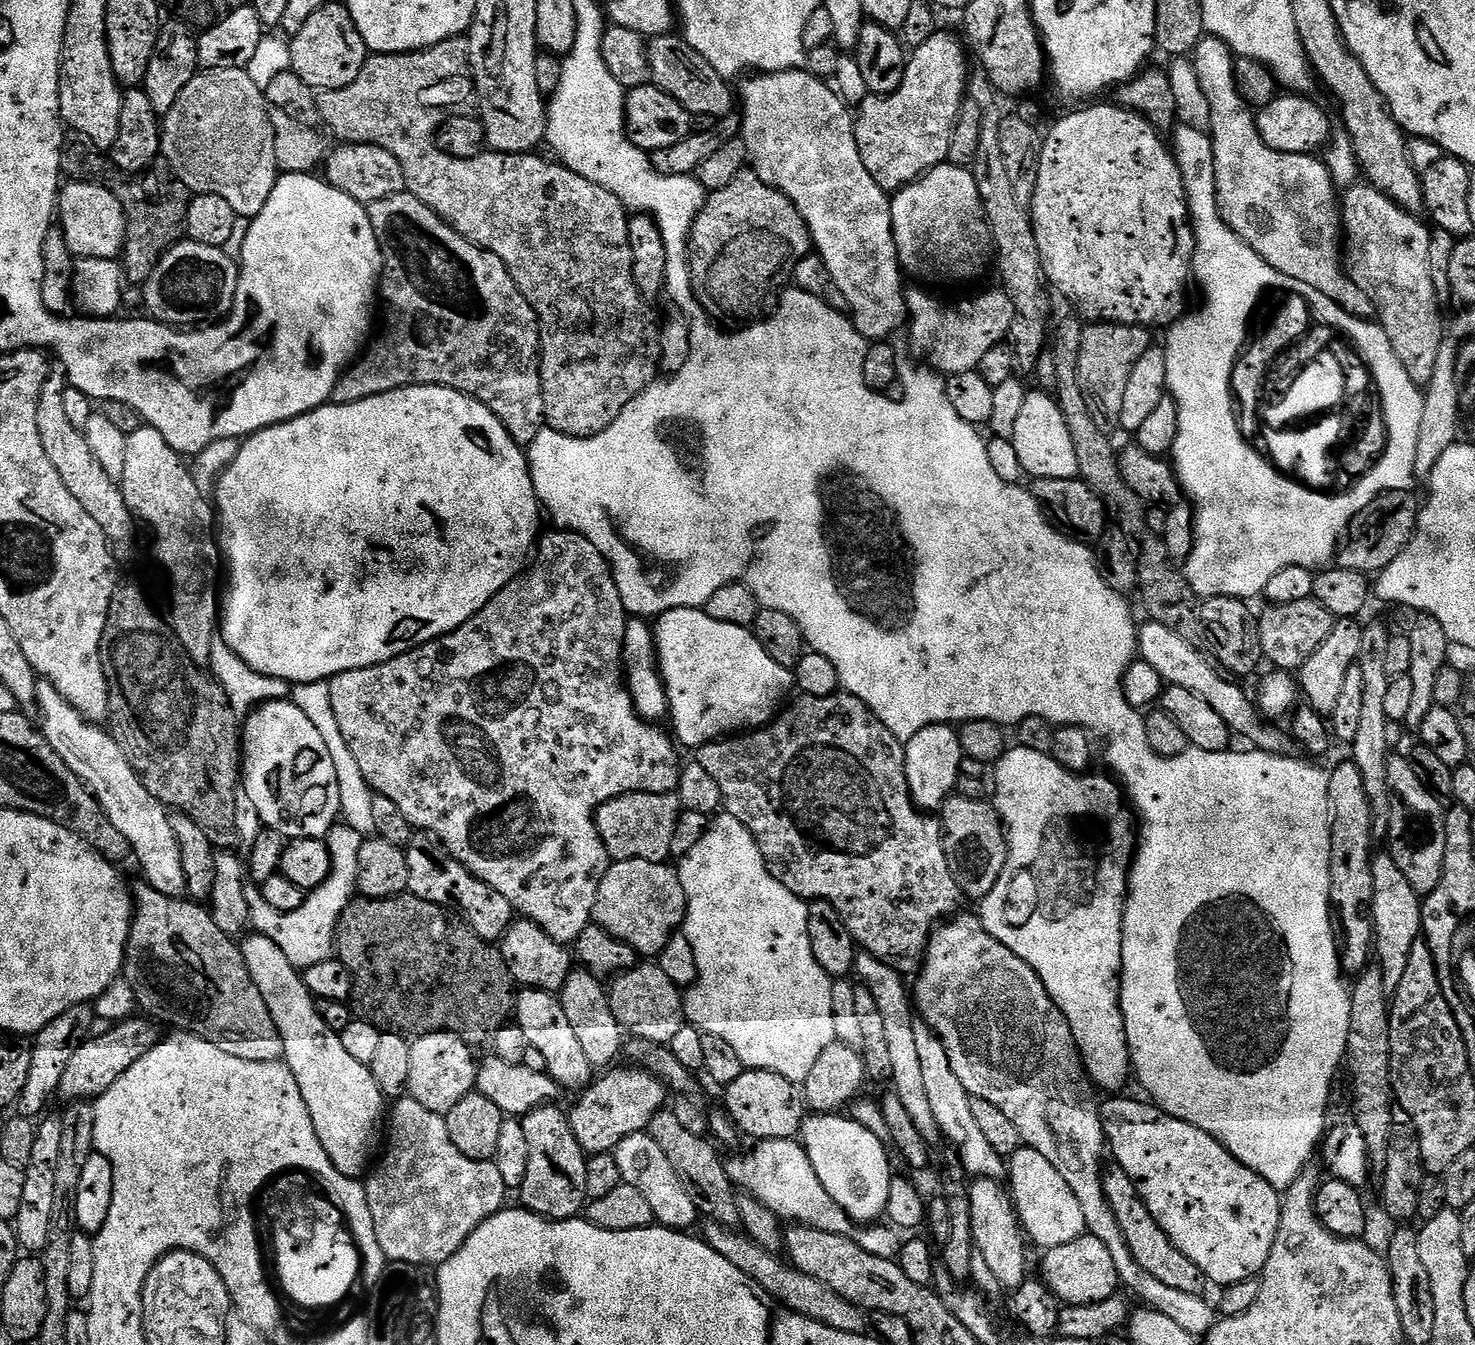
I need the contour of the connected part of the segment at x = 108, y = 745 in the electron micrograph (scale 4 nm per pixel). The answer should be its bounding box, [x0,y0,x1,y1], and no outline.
[36,683,188,897]

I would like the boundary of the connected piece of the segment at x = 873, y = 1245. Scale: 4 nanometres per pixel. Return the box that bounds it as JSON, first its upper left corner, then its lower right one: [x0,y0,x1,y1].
[727,1139,902,1260]

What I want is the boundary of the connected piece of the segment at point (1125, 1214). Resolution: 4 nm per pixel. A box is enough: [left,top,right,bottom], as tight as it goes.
[1103,1166,1206,1296]

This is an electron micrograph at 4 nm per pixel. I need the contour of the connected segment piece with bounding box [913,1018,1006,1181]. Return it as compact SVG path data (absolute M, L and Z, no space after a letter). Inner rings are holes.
M916 1018L913 1022L913 1030L915 1045L918 1046L919 1063L923 1071L923 1085L926 1086L926 1095L941 1137L953 1144L949 1145L959 1156L960 1164L969 1177L985 1176L991 1180L1003 1181L1006 1176L1005 1157L999 1156L994 1146L990 1146L989 1140L982 1135L982 1129L970 1111L972 1097L969 1096L966 1086L962 1086L958 1074L950 1070L950 1058L946 1058L946 1046L936 1037L935 1030L925 1020Z

